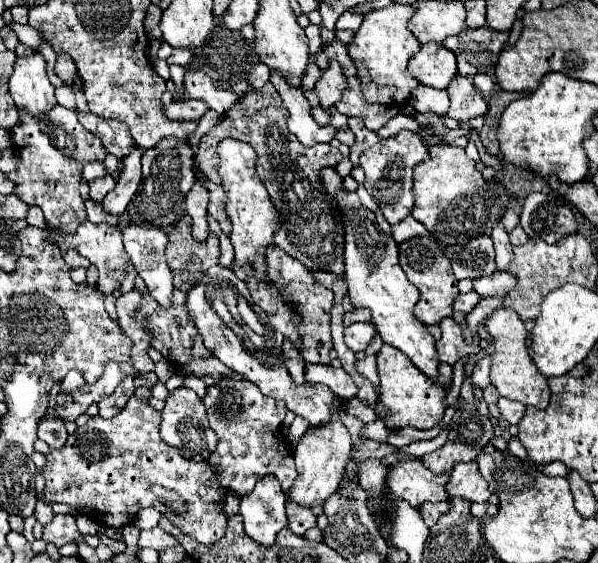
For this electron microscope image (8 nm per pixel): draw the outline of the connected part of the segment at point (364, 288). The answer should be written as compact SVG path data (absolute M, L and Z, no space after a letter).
M322 169L320 175L322 175L326 191L338 201L338 205L342 209L342 217L344 217L344 231L346 231L346 251L344 251L346 273L344 273L344 279L348 283L348 295L352 299L352 305L354 307L368 307L372 311L372 323L376 325L382 341L400 349L404 355L410 357L410 361L424 375L428 375L430 379L436 379L438 377L438 365L440 365L440 359L438 359L438 353L436 353L436 343L434 343L434 337L428 333L426 325L422 321L418 321L412 313L414 305L420 299L420 291L406 279L404 271L398 265L398 245L394 243L394 239L388 233L382 233L382 229L376 223L374 213L360 203L358 195L342 189L342 177L336 173L336 169Z

